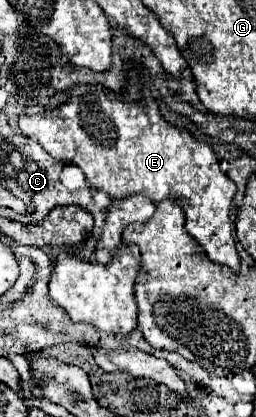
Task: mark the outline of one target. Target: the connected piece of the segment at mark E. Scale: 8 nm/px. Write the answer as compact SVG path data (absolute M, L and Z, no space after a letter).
M88 92L80 98L68 98L66 104L58 108L48 108L38 116L20 116L20 130L26 136L32 136L40 142L40 146L54 156L56 160L70 160L86 174L86 180L104 190L110 198L124 198L128 194L144 192L152 202L160 202L162 198L174 196L185 199L181 203L186 216L185 229L200 242L206 250L208 258L218 264L226 264L234 272L240 272L240 258L234 242L234 226L230 220L230 208L236 194L236 184L222 174L218 158L212 146L204 140L196 140L188 130L180 130L168 124L160 116L160 108L154 96L148 96L144 102L124 102L118 98L110 98L104 92Z

